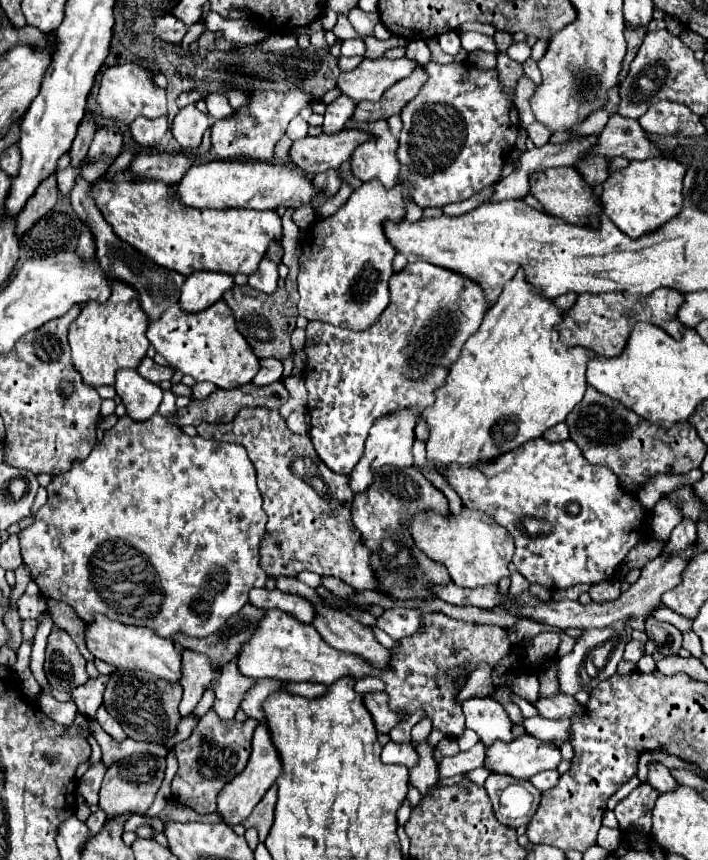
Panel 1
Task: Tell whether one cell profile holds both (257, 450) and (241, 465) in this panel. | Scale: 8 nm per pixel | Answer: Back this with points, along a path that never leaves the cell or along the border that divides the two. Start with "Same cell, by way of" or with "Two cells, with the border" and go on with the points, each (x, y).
Two cells, with the border (198, 435), (207, 440), (237, 443), (246, 448), (250, 461), (252, 461), (257, 469), (257, 482), (263, 497), (263, 508), (266, 514)

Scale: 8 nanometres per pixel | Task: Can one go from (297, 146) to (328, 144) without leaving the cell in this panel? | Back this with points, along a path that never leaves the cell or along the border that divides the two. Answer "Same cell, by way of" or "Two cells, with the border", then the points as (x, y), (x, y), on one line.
Same cell, by way of (313, 143)

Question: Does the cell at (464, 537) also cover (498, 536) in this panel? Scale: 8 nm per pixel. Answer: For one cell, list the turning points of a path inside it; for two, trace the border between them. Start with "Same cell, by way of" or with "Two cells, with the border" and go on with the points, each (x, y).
Same cell, by way of (481, 537)

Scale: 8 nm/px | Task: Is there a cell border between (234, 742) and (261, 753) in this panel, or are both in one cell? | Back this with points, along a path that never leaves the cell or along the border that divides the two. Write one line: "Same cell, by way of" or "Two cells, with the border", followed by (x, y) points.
Two cells, with the border (228, 783), (234, 777), (240, 776), (240, 773), (243, 773), (246, 765), (248, 765), (250, 755), (252, 754), (254, 731), (260, 723)

